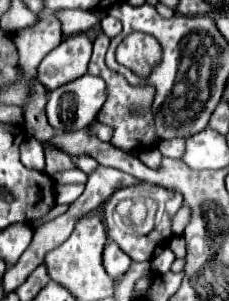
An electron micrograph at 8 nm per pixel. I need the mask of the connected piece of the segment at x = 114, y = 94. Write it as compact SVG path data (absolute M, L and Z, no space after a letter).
M99 34L95 38L95 42L93 42L93 56L91 56L91 62L89 62L89 74L101 76L107 82L107 102L99 110L99 114L97 114L95 120L113 128L111 144L115 148L121 148L125 152L137 152L137 150L145 150L149 146L155 146L155 142L159 140L159 136L157 136L157 132L153 128L153 118L143 118L143 112L139 116L131 116L131 112L127 112L127 108L139 108L141 110L141 106L149 106L149 116L153 116L151 104L153 104L153 92L155 92L155 89L150 85L131 86L121 74L111 72L105 66L107 48L109 48L109 36Z

